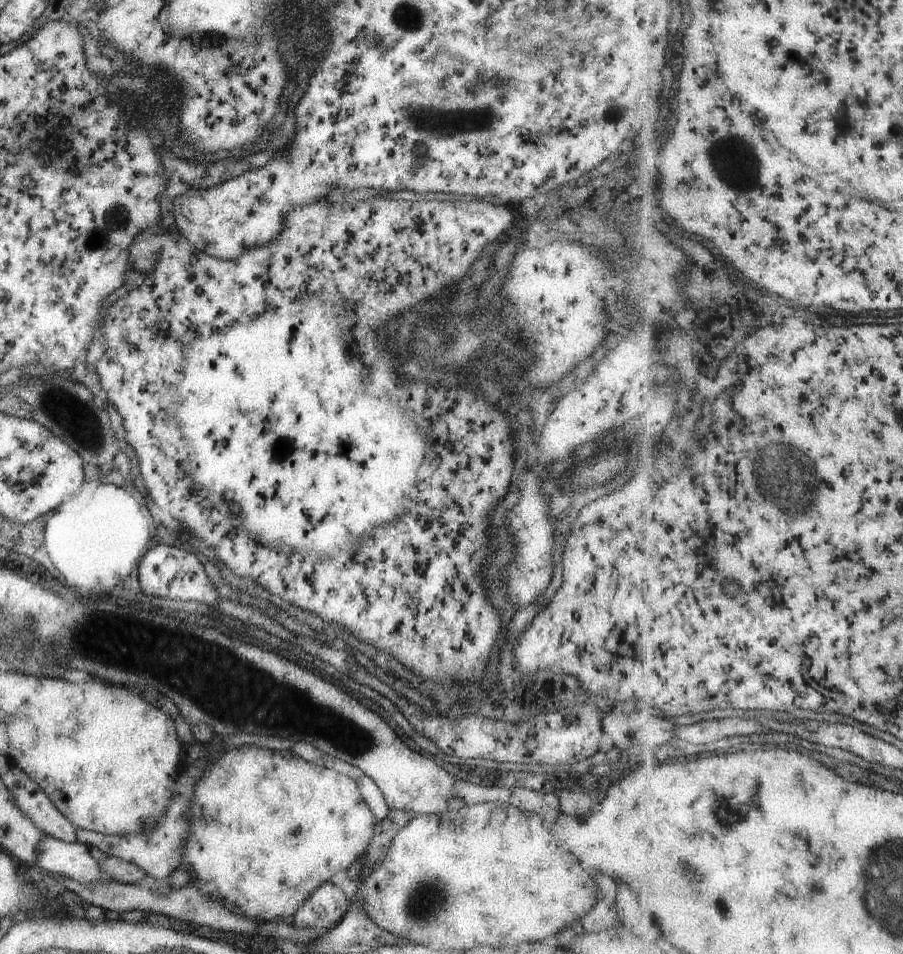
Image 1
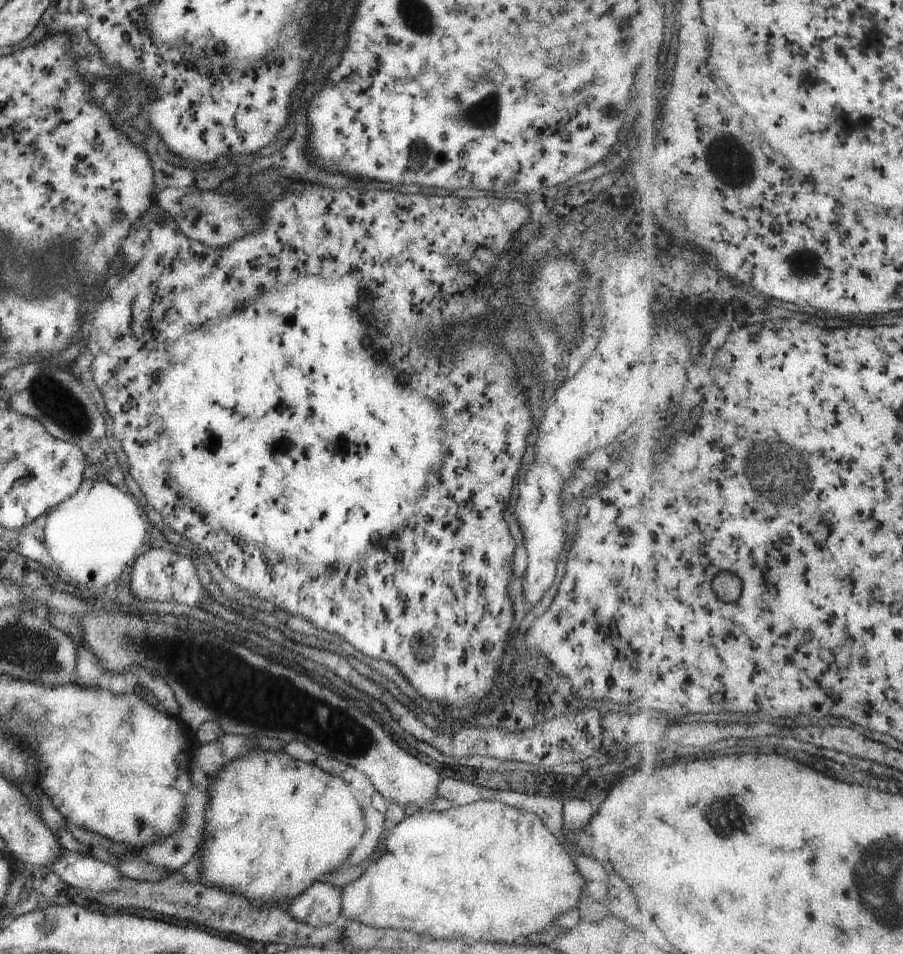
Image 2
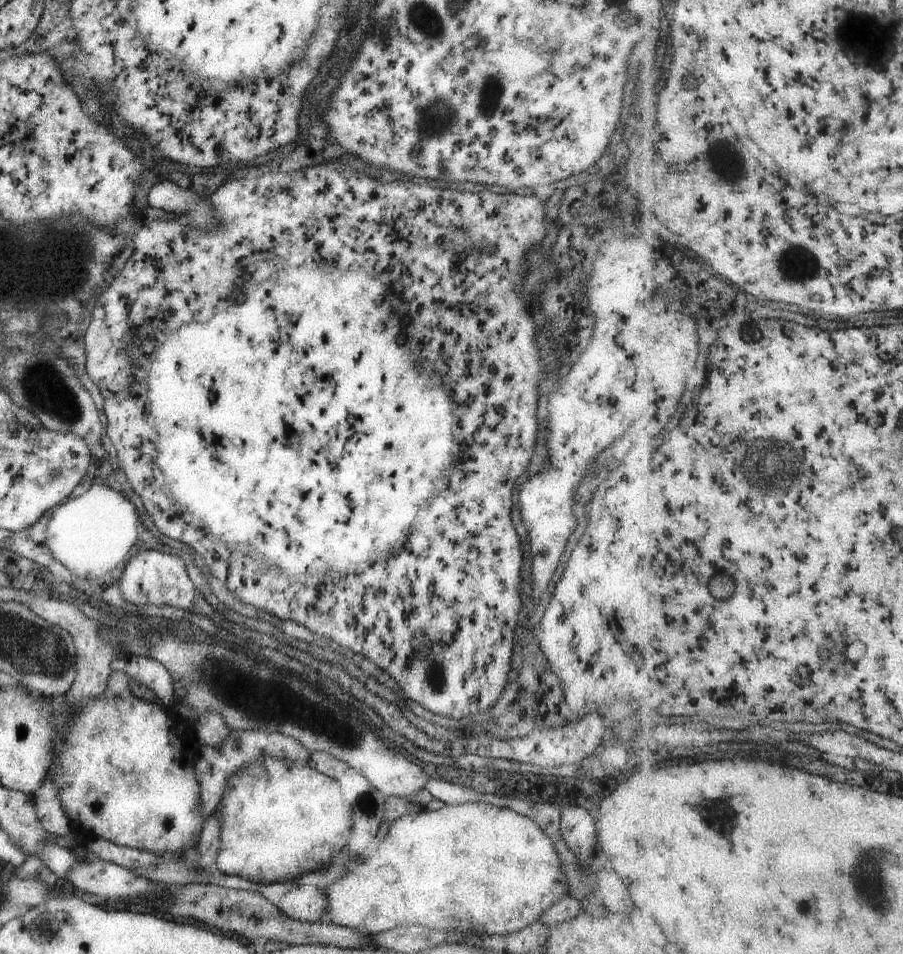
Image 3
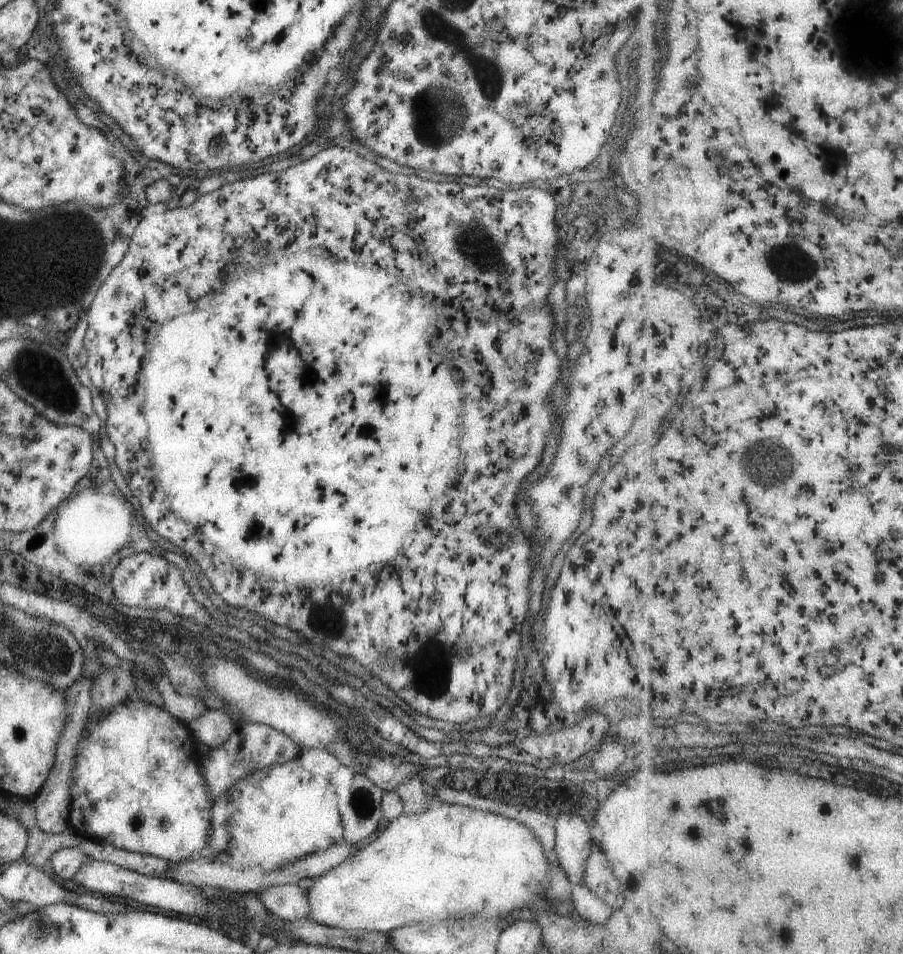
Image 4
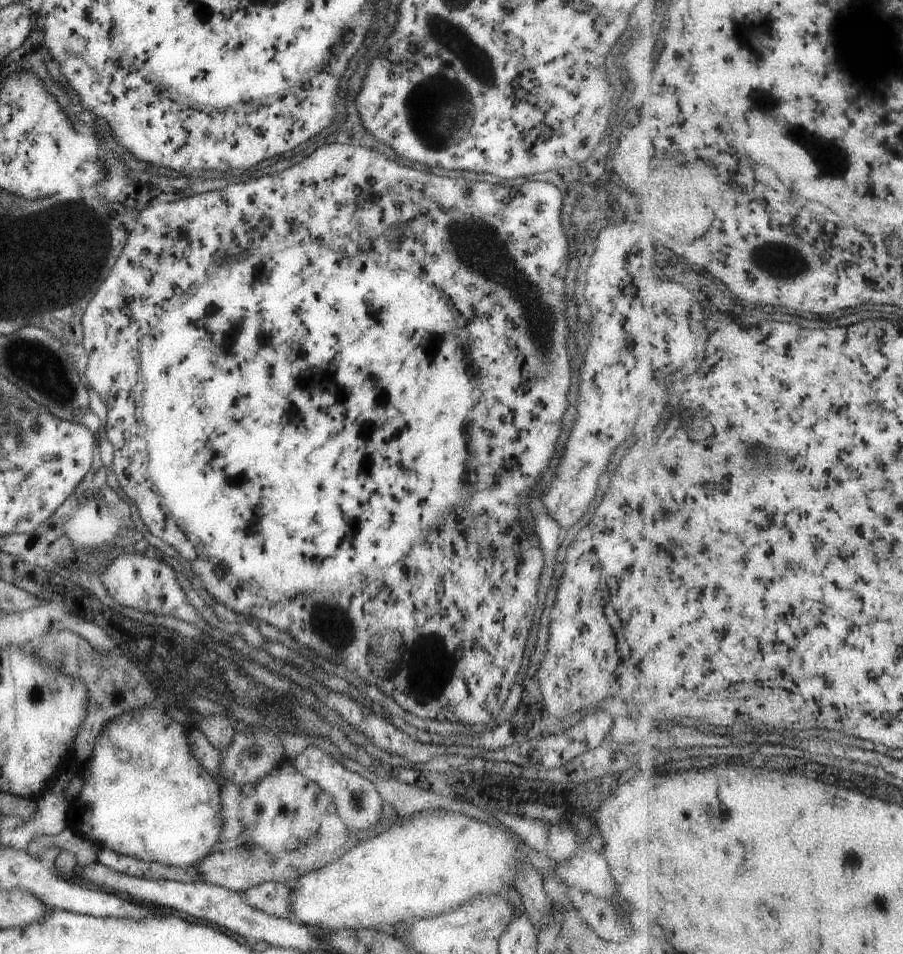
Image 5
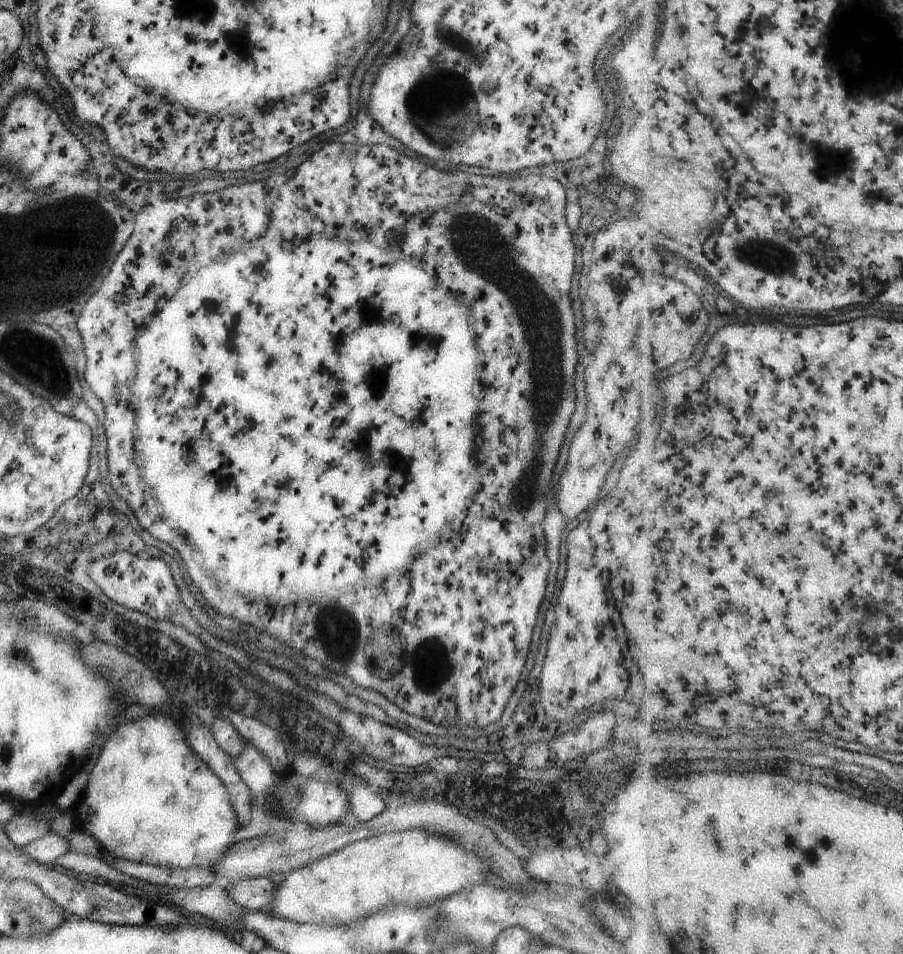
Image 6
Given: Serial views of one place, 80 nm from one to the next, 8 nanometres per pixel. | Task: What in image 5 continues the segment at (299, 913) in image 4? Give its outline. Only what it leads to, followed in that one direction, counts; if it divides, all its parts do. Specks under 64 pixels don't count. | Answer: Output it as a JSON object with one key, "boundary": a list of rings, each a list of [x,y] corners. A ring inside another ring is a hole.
{"boundary":[[[273,881],[261,882],[241,893],[241,898],[251,908],[282,919],[288,919],[292,914],[290,896],[290,888]]]}

